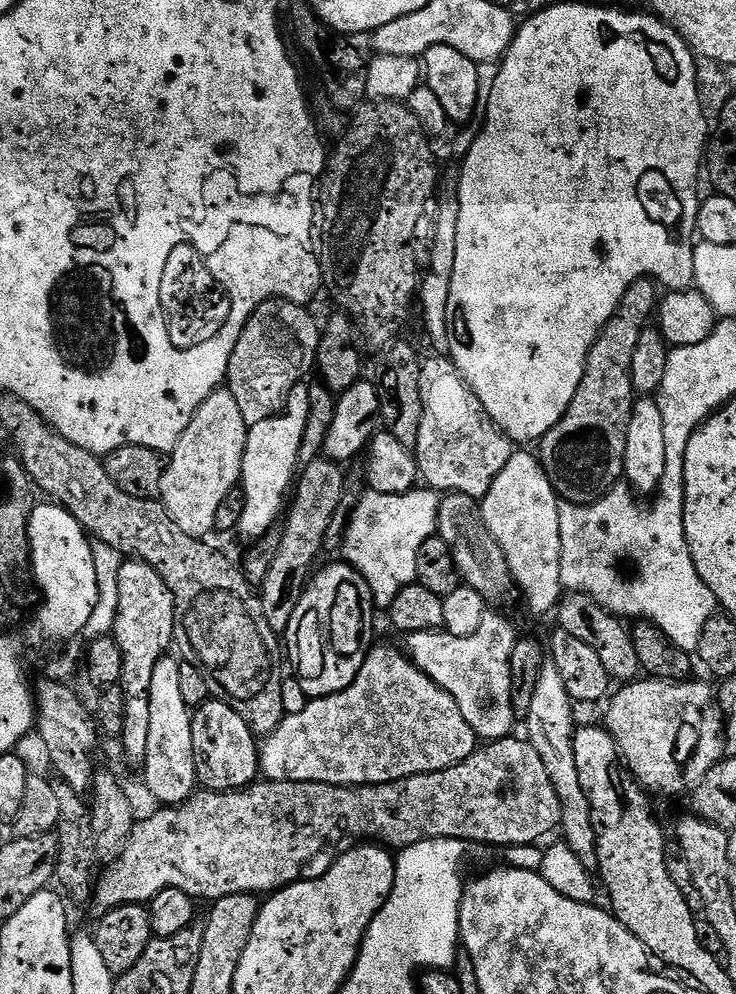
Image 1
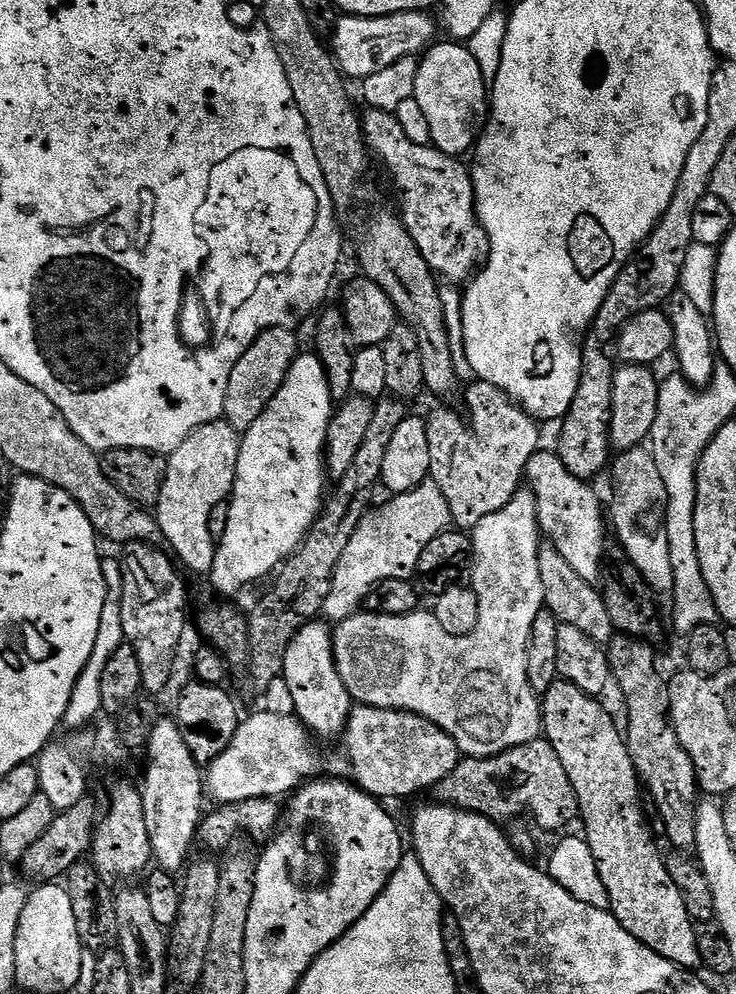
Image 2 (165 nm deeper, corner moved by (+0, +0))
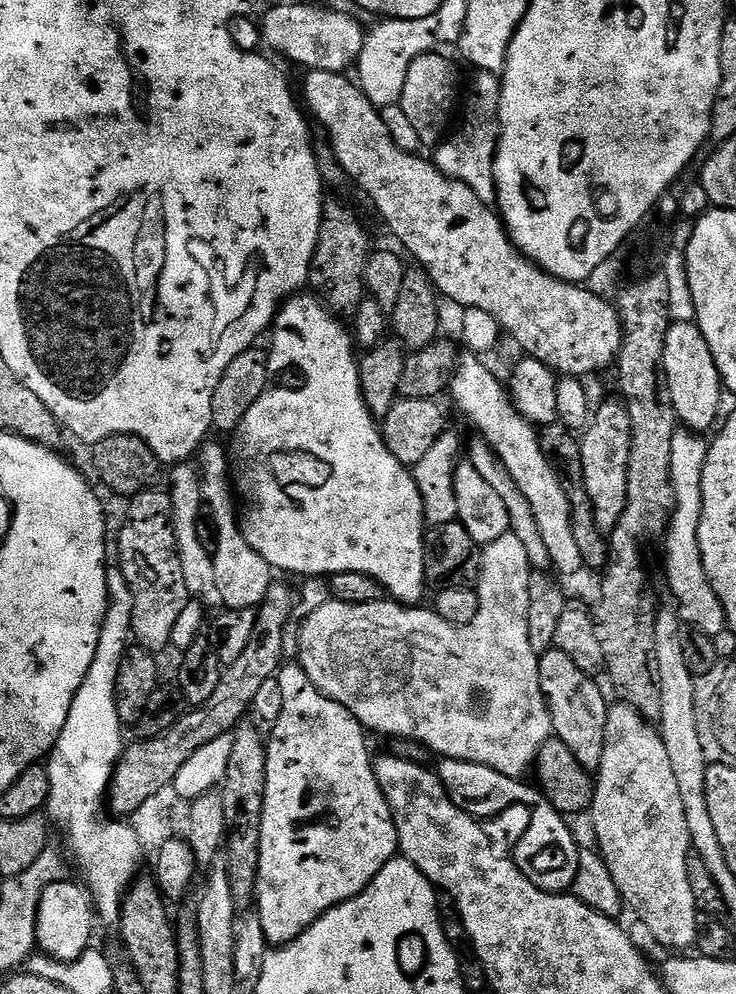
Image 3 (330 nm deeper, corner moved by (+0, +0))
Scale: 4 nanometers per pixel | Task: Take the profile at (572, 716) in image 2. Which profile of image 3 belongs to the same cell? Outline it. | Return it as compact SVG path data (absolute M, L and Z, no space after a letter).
M553 646L540 656L540 685L544 699L548 701L555 739L566 742L570 754L574 754L580 765L589 770L599 769L602 762L610 707L610 700L595 683L597 681L583 673L560 648Z

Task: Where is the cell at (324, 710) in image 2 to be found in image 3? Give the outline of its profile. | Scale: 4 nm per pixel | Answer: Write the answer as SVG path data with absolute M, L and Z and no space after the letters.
M285 663L278 679L282 686L282 714L271 725L266 740L266 798L254 904L272 946L298 939L322 913L366 890L382 866L397 859L400 852L396 820L378 786L373 753L368 753L369 733L346 706L322 694L299 663Z

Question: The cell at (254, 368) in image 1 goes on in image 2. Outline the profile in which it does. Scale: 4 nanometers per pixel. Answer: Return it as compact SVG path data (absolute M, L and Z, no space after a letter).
M268 328L265 332L238 358L234 370L230 374L230 386L226 386L223 419L238 433L246 433L250 426L264 412L274 394L282 386L290 366L295 362L297 333L291 328Z

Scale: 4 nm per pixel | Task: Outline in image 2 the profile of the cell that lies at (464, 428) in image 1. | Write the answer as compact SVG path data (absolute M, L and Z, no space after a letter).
M476 380L469 383L467 388L468 393L465 394L464 400L468 403L468 420L472 423L472 428L468 428L467 422L458 413L451 412L448 408L440 408L433 416L427 417L426 430L426 442L430 442L429 477L436 483L438 490L442 490L450 506L452 524L460 530L471 530L478 522L482 522L482 518L486 518L486 514L502 510L502 506L506 506L506 502L510 502L510 498L514 498L521 487L530 458L542 448L541 425L516 401L502 390L498 390L498 386L485 380Z

